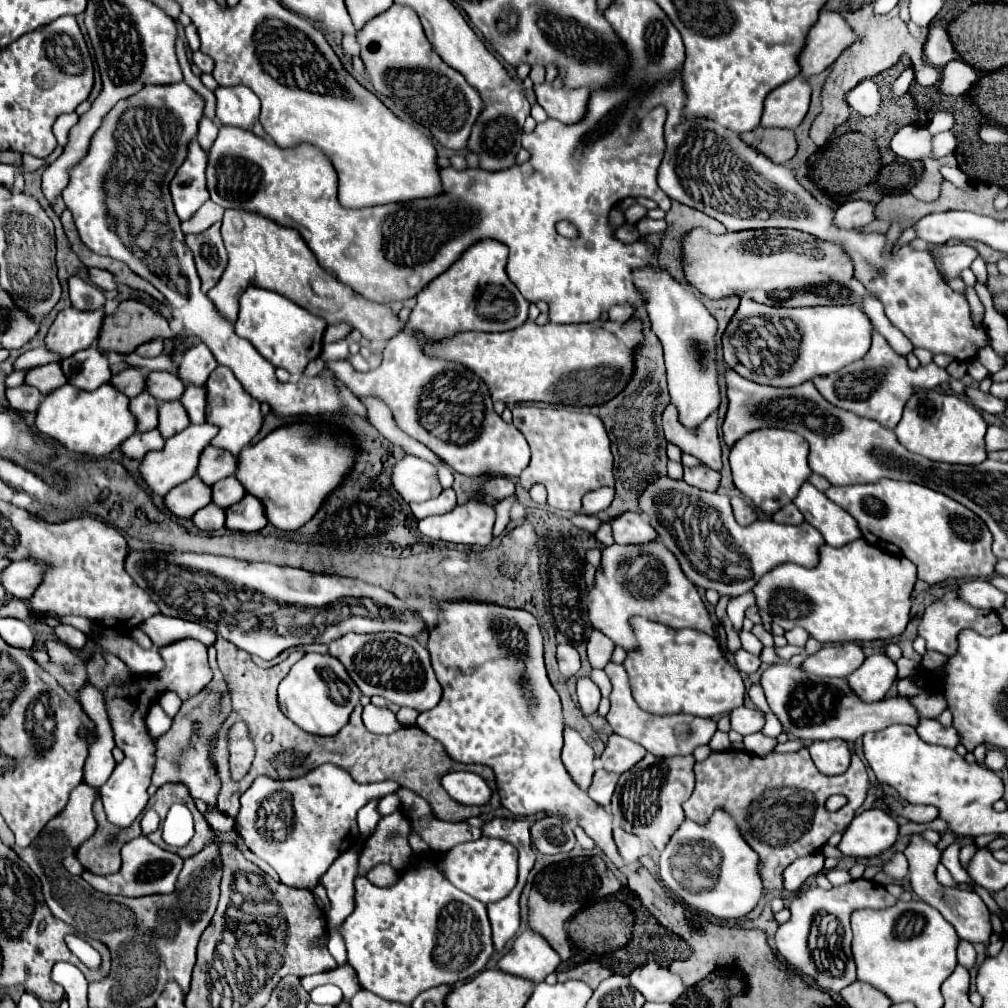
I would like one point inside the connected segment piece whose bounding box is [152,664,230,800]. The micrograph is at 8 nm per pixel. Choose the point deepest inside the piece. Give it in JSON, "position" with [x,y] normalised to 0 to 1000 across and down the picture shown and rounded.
{"position":[181,747]}

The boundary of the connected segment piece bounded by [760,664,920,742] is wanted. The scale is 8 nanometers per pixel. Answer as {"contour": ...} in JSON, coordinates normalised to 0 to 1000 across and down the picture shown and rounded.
{"contour":[[[770,659],[758,665],[754,681],[758,683],[758,690],[762,694],[764,704],[776,716],[778,726],[784,732],[792,732],[798,736],[808,734],[837,734],[847,736],[859,726],[877,724],[885,718],[911,718],[911,708],[903,700],[901,692],[885,692],[873,694],[865,698],[853,696],[847,687],[839,681],[837,673],[808,673],[808,669],[796,669],[790,661]]]}

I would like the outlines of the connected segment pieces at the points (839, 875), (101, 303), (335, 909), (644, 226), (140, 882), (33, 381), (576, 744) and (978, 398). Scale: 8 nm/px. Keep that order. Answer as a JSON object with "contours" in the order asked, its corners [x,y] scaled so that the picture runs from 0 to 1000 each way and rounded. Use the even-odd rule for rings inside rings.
{"contours":[[[[830,861],[820,864],[819,870],[826,879],[833,879],[845,873],[841,864]]],[[[75,274],[69,276],[69,298],[71,298],[71,306],[75,308],[99,308],[105,304],[105,296],[103,292],[91,284],[89,280],[83,280]]],[[[355,843],[341,845],[317,871],[317,877],[323,879],[329,901],[323,905],[327,917],[339,915],[351,905],[351,871],[353,871]]],[[[637,216],[633,220],[633,230],[635,234],[643,234],[643,232],[657,232],[661,228],[661,220],[659,218],[645,218],[645,216]]],[[[137,829],[131,835],[121,839],[121,861],[109,869],[95,869],[89,865],[81,865],[81,871],[97,885],[103,887],[119,887],[119,889],[149,889],[149,887],[171,887],[173,875],[181,863],[181,851],[161,843],[159,839],[151,837],[145,829]]],[[[52,359],[52,361],[46,361],[46,363],[38,363],[38,365],[28,367],[28,371],[24,375],[24,381],[26,383],[32,383],[32,385],[38,385],[46,393],[52,387],[63,383],[65,381],[65,373],[62,371],[60,361],[54,361]]],[[[560,722],[560,742],[558,742],[558,756],[567,770],[567,774],[573,778],[575,784],[583,784],[589,770],[589,746],[587,742],[577,734],[577,730],[567,724]]],[[[958,385],[958,395],[972,407],[978,407],[982,411],[994,411],[996,409],[996,397],[986,395],[984,391],[976,391],[970,385]]]]}

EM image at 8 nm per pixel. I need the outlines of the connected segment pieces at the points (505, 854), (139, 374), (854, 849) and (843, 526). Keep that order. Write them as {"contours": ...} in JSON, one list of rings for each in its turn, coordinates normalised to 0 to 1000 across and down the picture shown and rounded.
{"contours":[[[[476,831],[470,835],[456,837],[454,841],[438,847],[437,865],[442,869],[442,873],[450,875],[450,879],[460,883],[468,891],[480,897],[494,895],[512,879],[514,845],[510,839],[506,839],[506,835],[498,835],[494,831]]],[[[125,365],[119,371],[111,373],[109,381],[113,385],[119,385],[127,395],[135,395],[143,387],[143,367],[139,365]]],[[[865,802],[847,810],[831,837],[831,843],[835,845],[835,849],[865,851],[881,843],[889,835],[889,831],[889,813],[881,806]]],[[[802,478],[796,480],[792,492],[788,494],[788,500],[798,510],[800,518],[813,526],[819,540],[823,542],[833,544],[855,532],[851,518]]]]}

